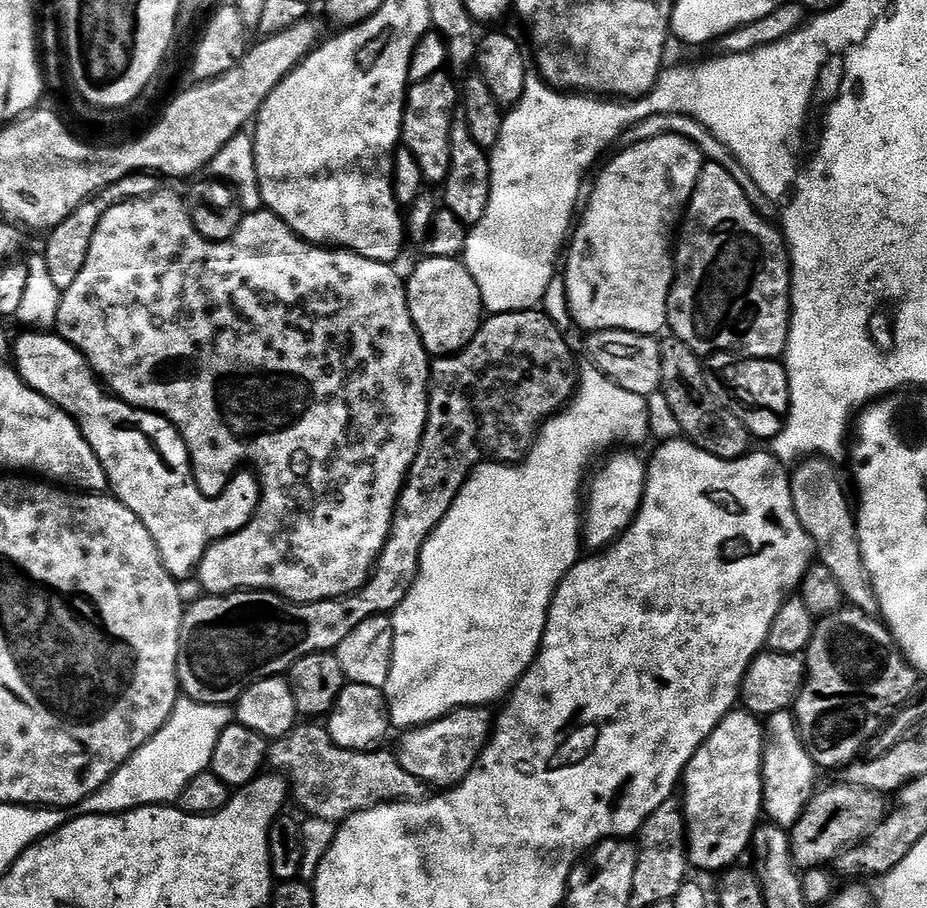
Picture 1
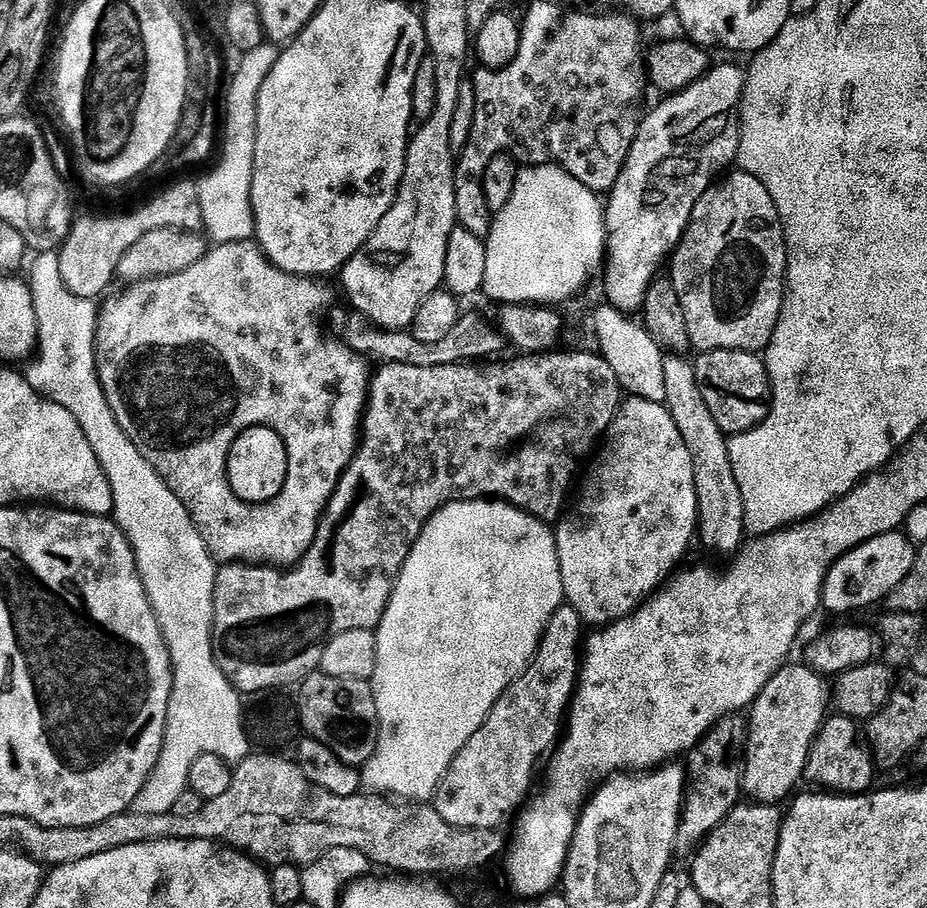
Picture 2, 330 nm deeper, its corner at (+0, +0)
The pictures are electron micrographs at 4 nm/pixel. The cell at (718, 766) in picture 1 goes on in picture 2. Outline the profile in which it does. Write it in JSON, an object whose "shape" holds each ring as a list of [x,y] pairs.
{"shape":[[[803,663],[791,664],[777,670],[750,709],[743,795],[758,804],[780,806],[797,791],[796,783],[804,780],[812,743],[830,715],[829,681]]]}

